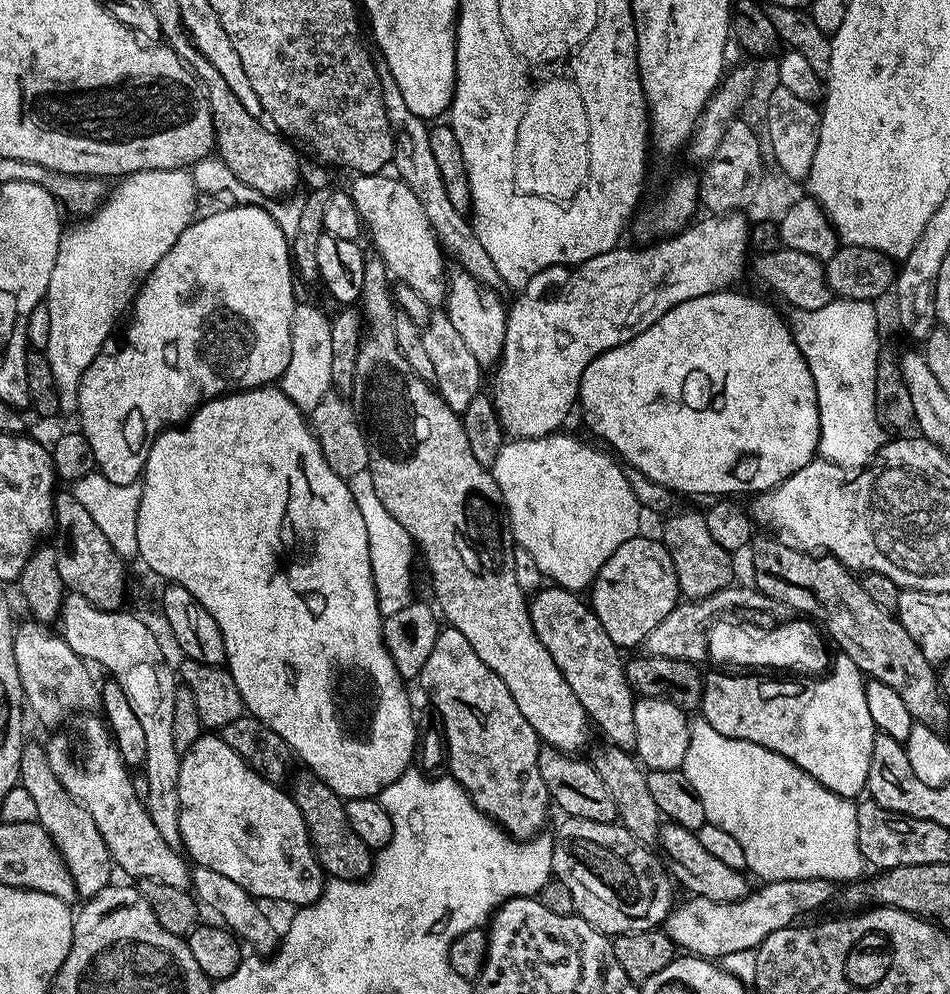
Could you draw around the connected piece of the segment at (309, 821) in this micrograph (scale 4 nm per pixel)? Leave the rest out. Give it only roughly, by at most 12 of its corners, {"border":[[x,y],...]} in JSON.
{"border":[[311,772],[290,795],[321,869],[363,880],[373,849],[354,834],[341,797]]}

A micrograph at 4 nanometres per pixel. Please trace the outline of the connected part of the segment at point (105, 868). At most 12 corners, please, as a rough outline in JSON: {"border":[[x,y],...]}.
{"border":[[25,743],[18,784],[64,859],[77,897],[113,879],[90,814]]}

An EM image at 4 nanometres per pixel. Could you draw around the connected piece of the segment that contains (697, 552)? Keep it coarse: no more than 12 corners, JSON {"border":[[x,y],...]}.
{"border":[[703,511],[674,513],[662,543],[680,595],[700,601],[733,583],[733,553]]}

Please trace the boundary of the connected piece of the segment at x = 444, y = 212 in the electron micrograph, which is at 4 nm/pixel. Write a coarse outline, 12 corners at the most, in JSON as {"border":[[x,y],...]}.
{"border":[[390,70],[380,89],[395,175],[436,238],[484,287],[502,281],[469,217],[454,210],[430,151],[429,125],[410,114]]}

